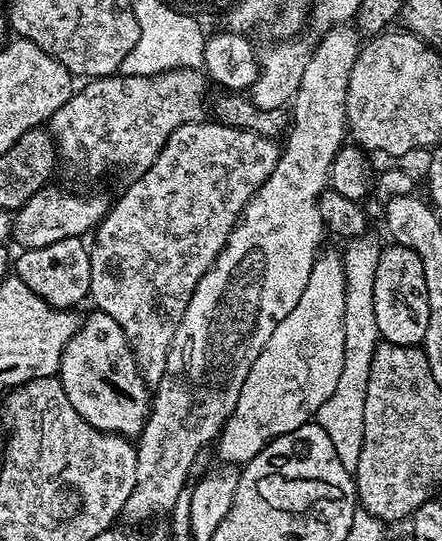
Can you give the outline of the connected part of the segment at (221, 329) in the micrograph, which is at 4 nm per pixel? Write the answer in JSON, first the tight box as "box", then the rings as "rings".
{"box":[123,25,362,524],"rings":[[[353,25],[335,26],[320,38],[317,47],[315,43],[312,48],[303,81],[299,81],[299,89],[291,100],[292,126],[287,131],[289,144],[280,152],[271,177],[267,177],[267,181],[263,181],[261,188],[249,198],[249,204],[241,214],[237,226],[229,234],[229,242],[211,269],[203,273],[183,313],[183,321],[179,321],[179,329],[175,329],[163,377],[155,384],[151,395],[149,416],[141,434],[135,439],[135,489],[131,489],[131,497],[127,497],[123,512],[125,519],[127,517],[137,522],[134,524],[144,524],[141,523],[144,519],[149,519],[152,515],[164,516],[172,510],[180,491],[187,487],[186,480],[194,470],[194,463],[202,458],[201,450],[218,438],[232,416],[243,381],[255,364],[255,359],[267,345],[275,327],[298,304],[299,297],[307,286],[313,263],[322,250],[321,235],[324,236],[326,230],[319,217],[319,199],[330,186],[330,167],[341,147],[347,143],[347,81],[362,44],[357,43],[359,32]]]}

